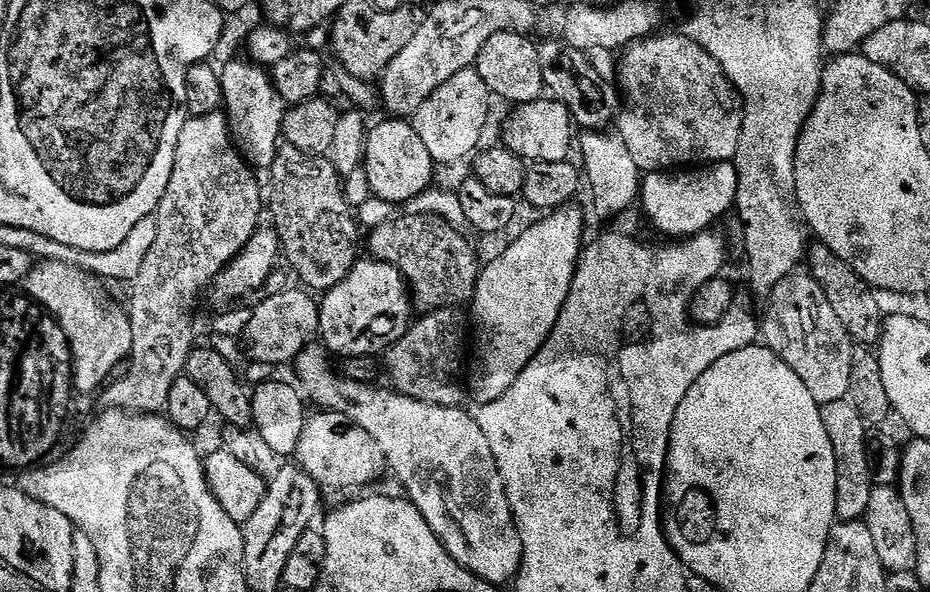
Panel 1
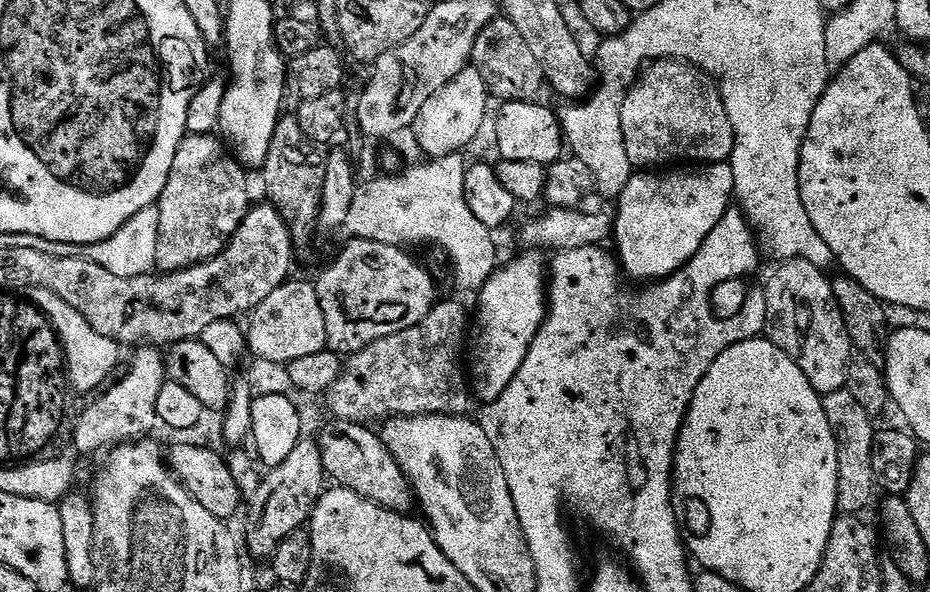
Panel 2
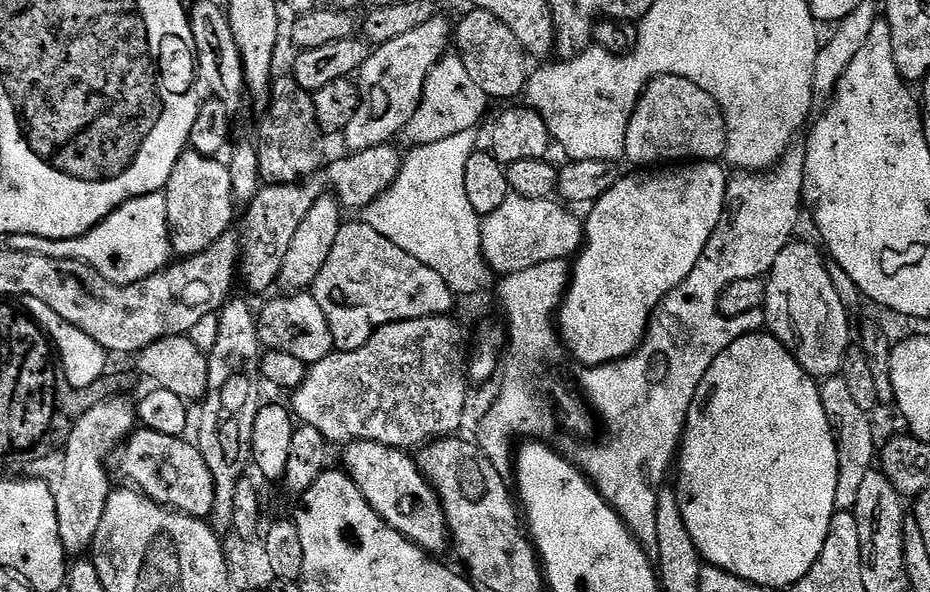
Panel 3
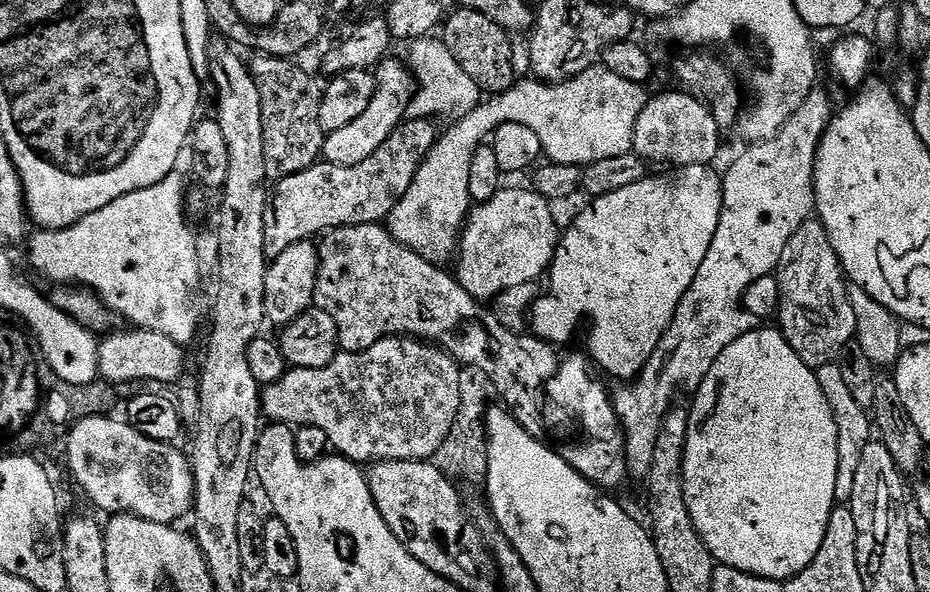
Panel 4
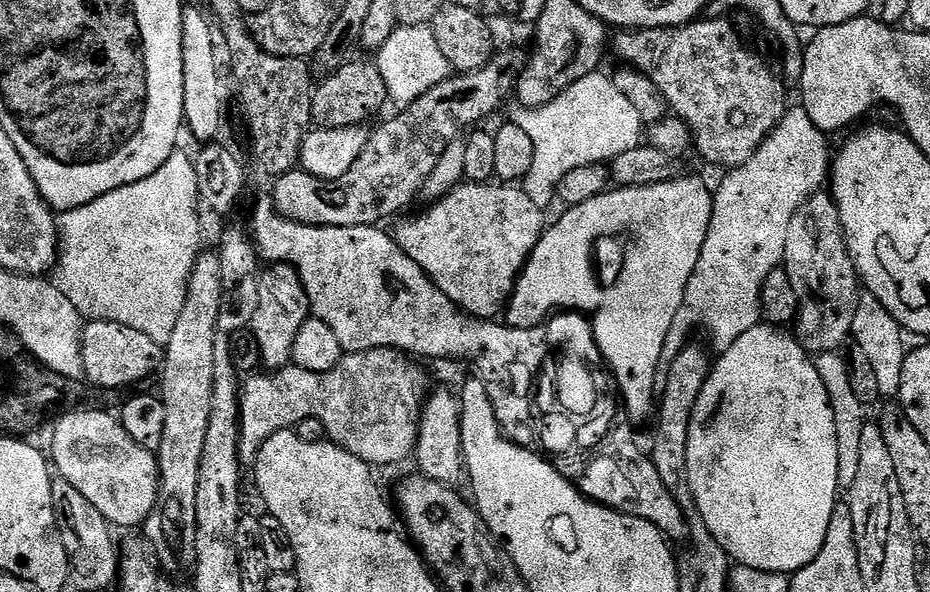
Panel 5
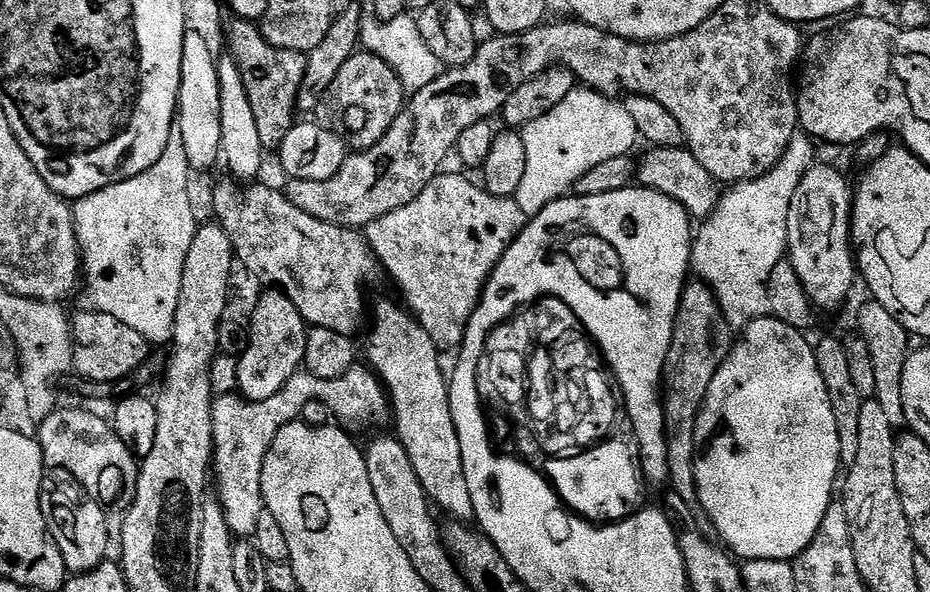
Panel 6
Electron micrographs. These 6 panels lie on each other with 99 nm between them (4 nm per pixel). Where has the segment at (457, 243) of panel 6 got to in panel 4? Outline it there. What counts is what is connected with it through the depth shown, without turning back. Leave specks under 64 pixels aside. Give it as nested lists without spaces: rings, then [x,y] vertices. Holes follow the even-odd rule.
[[[508,186],[501,187],[498,194],[494,194],[494,198],[490,198],[485,204],[476,204],[475,207],[467,213],[462,231],[458,237],[458,249],[460,253],[456,256],[456,268],[454,267],[454,275],[456,281],[471,294],[473,298],[481,302],[495,301],[497,296],[501,296],[506,290],[512,290],[514,286],[522,286],[523,284],[536,284],[537,281],[547,273],[548,269],[552,267],[552,259],[556,253],[556,248],[560,244],[562,235],[561,229],[556,229],[556,216],[552,213],[553,205],[544,196],[539,196],[531,187],[525,188],[508,188]]]

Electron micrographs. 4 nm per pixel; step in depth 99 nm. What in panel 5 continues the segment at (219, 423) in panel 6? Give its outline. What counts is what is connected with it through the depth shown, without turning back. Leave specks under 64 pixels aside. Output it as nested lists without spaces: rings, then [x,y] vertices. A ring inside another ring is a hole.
[[[375,348],[374,350],[366,350],[365,352],[350,352],[341,355],[338,366],[334,366],[334,370],[326,370],[325,372],[307,372],[295,366],[289,366],[279,369],[275,374],[264,374],[268,376],[260,376],[261,374],[249,375],[240,386],[240,458],[244,462],[255,461],[256,454],[260,447],[268,441],[268,439],[277,434],[283,433],[285,430],[295,429],[296,425],[303,419],[316,418],[325,427],[327,439],[331,443],[344,448],[350,454],[354,454],[358,459],[363,460],[369,466],[377,466],[376,464],[400,464],[404,459],[411,457],[416,451],[416,439],[420,433],[420,414],[424,407],[426,397],[429,395],[428,376],[419,368],[415,359],[409,358],[403,352],[397,352],[394,348]]]

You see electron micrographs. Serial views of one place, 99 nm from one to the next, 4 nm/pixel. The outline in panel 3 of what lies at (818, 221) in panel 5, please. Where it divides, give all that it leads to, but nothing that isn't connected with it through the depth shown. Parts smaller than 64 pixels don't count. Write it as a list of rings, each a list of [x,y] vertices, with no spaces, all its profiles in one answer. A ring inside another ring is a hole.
[[[799,240],[784,247],[782,254],[774,258],[774,266],[768,272],[766,298],[762,309],[764,323],[767,331],[784,343],[786,350],[790,350],[790,354],[813,379],[825,380],[841,373],[843,360],[847,358],[847,350],[850,347],[848,339],[851,336],[853,339],[854,328],[852,332],[851,326],[848,325],[849,309],[845,308],[842,298],[838,298],[834,282],[830,282],[829,261],[825,253],[819,247],[816,249],[814,245]]]

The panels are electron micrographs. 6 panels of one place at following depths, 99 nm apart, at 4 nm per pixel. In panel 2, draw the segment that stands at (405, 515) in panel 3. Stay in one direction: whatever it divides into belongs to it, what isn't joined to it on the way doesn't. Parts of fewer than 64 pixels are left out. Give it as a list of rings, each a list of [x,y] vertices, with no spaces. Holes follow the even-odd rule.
[[[333,419],[331,423],[318,436],[325,473],[331,479],[333,476],[337,485],[346,487],[359,496],[365,496],[367,500],[373,500],[383,508],[407,513],[411,509],[408,507],[413,507],[414,504],[412,486],[398,466],[394,454],[390,454],[379,435],[375,431],[371,432],[371,427],[349,420]]]

